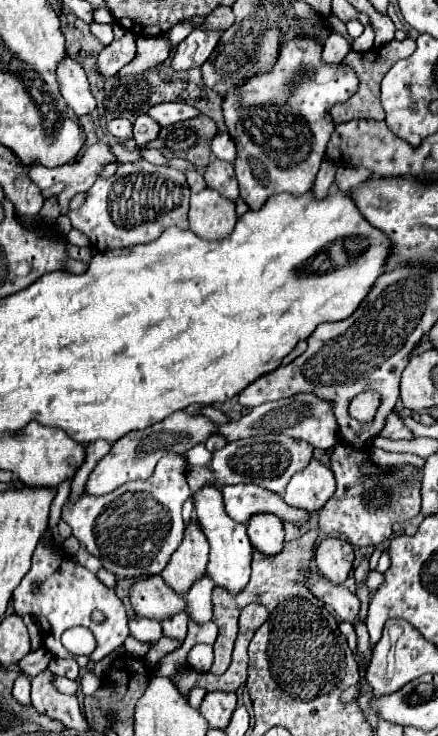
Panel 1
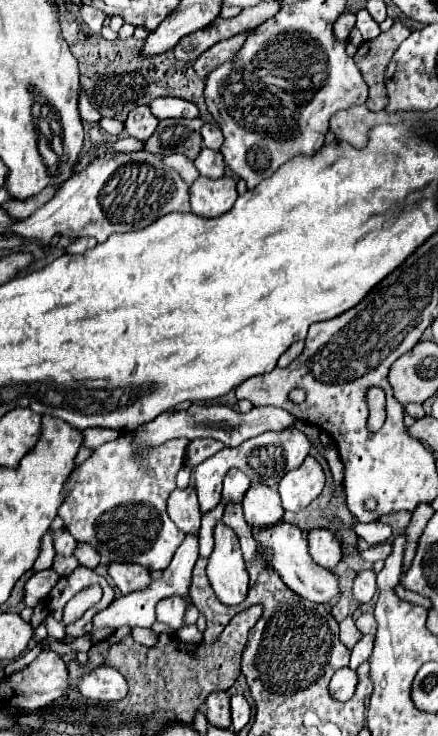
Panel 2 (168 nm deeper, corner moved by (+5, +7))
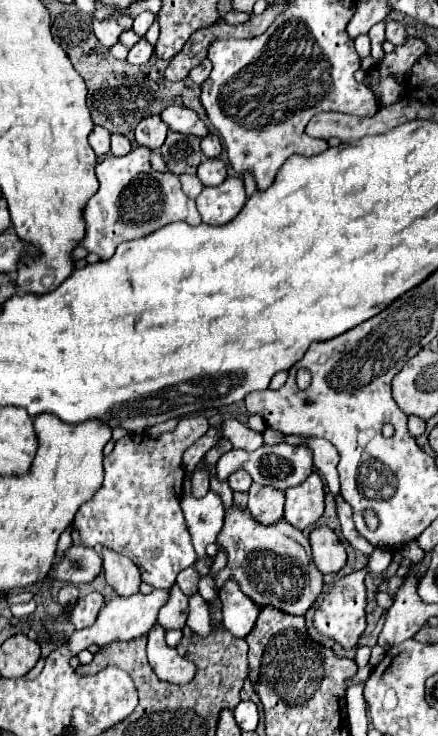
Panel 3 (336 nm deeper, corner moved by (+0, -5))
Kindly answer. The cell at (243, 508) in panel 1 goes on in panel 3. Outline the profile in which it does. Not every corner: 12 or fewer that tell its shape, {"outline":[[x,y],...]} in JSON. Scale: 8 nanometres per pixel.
{"outline":[[244,470],[228,478],[232,492],[248,492],[252,478]]}

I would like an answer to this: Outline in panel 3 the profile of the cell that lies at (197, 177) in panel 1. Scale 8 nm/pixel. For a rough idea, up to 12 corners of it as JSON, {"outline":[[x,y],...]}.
{"outline":[[182,174],[182,190],[188,198],[202,192],[202,182],[194,174]]}

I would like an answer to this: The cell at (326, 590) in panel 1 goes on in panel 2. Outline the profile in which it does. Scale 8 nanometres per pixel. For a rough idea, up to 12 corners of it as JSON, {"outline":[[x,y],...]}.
{"outline":[[279,520],[251,528],[265,564],[311,602],[339,594],[337,576],[311,560],[307,538]]}

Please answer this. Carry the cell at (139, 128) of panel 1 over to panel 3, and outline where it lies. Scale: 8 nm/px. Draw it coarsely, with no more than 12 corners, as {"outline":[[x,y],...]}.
{"outline":[[160,116],[136,126],[138,146],[156,150],[164,144],[168,126]]}

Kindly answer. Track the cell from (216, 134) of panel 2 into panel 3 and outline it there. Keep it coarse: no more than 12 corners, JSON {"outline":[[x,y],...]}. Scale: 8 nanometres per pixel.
{"outline":[[216,134],[202,138],[202,152],[206,158],[218,158],[222,152]]}

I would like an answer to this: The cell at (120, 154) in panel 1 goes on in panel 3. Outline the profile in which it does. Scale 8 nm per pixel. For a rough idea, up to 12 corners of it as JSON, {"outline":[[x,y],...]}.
{"outline":[[168,132],[160,154],[174,174],[196,174],[200,138]]}

